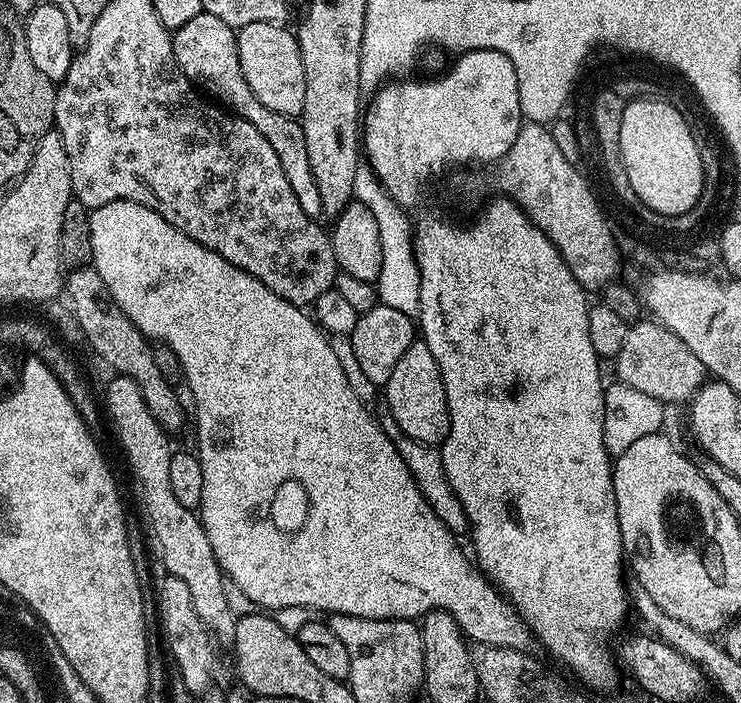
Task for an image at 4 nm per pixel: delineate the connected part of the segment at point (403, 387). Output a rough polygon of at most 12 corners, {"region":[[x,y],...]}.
{"region":[[414,342],[382,392],[402,436],[439,446],[450,430],[430,346]]}

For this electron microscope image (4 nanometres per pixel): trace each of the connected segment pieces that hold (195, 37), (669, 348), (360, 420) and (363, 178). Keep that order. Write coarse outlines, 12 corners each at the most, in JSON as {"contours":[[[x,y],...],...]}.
{"contours":[[[199,12],[172,32],[187,80],[274,146],[306,215],[319,217],[299,119],[266,110],[236,34]],[[651,318],[629,327],[615,379],[687,405],[706,369]],[[138,202],[90,264],[257,609],[529,651],[301,305]],[[372,169],[354,178],[355,203],[378,221],[386,303],[420,314],[414,226]]]}

